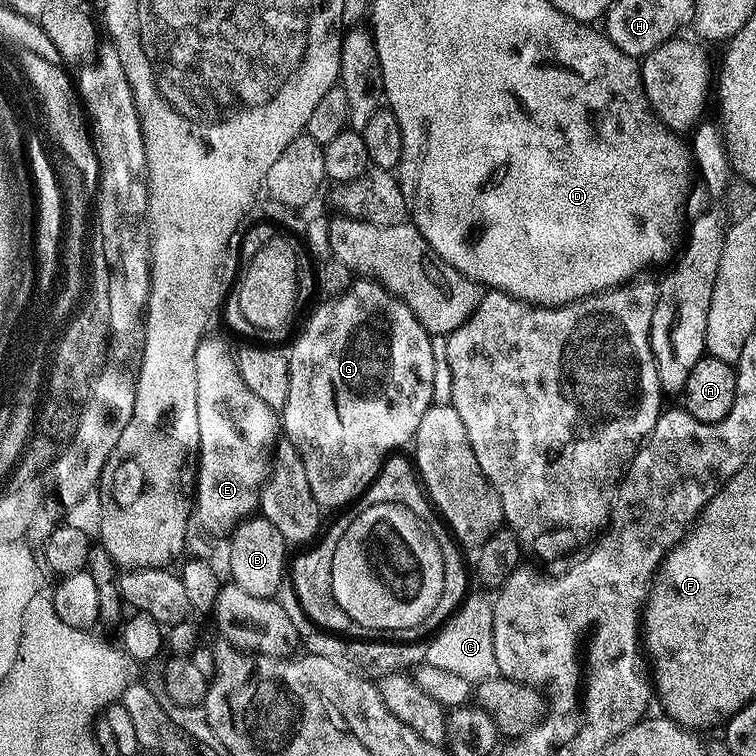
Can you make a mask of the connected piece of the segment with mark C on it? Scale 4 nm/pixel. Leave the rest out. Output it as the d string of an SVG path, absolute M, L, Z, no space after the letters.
M465 596L464 603L456 609L445 624L427 641L427 664L439 666L450 674L459 674L462 678L479 682L494 680L500 676L498 658L494 658L494 618L492 600L489 597Z

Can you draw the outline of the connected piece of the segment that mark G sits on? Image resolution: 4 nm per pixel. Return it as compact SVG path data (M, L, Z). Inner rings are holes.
M367 278L353 279L352 284L347 291L341 296L335 298L328 298L323 301L325 304L320 304L312 312L312 317L304 324L304 329L300 332L300 337L292 344L292 349L287 349L286 355L288 358L288 369L290 370L290 398L286 398L286 406L282 409L282 432L289 442L294 446L294 450L298 450L298 454L302 458L302 466L306 466L306 478L310 482L310 491L314 494L314 498L320 504L321 509L328 510L328 508L340 508L343 504L359 501L360 495L365 492L372 484L372 479L378 474L378 470L384 465L385 460L389 455L395 453L403 444L411 445L416 439L416 431L422 422L422 414L426 414L426 410L431 408L434 401L432 395L434 394L434 350L432 349L432 336L422 326L422 322L418 322L418 318L414 318L414 314L410 310L410 306L406 302L402 302L398 297L387 292L381 284L377 284L375 280Z

